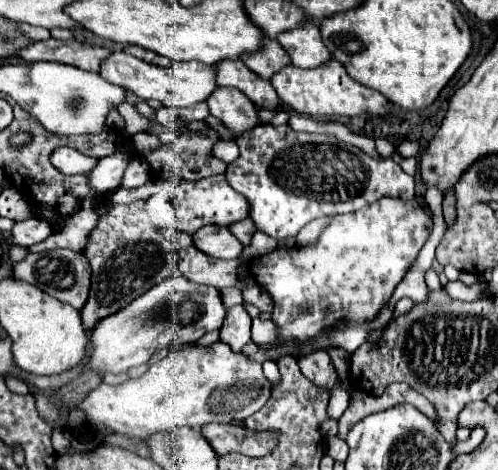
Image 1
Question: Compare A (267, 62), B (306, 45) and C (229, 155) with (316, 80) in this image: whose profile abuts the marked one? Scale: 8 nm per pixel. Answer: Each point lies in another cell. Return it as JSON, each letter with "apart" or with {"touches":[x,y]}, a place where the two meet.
{"A":{"touches":[279,70]},"B":{"touches":[311,67]},"C":"apart"}

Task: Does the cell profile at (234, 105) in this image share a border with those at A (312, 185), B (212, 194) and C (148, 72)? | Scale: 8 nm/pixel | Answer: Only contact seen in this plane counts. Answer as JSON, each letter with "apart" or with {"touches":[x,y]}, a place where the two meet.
{"A":{"touches":[248,130]},"B":"apart","C":{"touches":[212,92]}}

